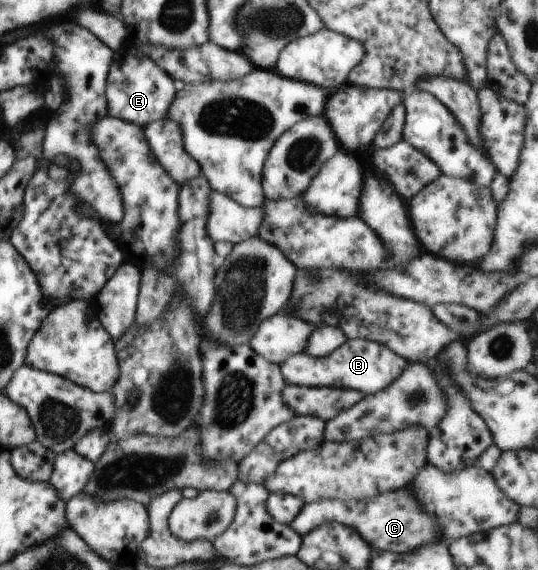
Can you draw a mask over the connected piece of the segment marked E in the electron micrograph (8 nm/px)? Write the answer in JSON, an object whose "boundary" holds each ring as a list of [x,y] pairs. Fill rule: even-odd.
{"boundary":[[[128,44],[114,51],[106,80],[106,103],[109,116],[133,122],[137,126],[165,120],[179,84],[175,82],[153,59]]]}

